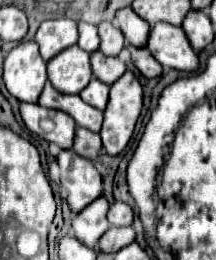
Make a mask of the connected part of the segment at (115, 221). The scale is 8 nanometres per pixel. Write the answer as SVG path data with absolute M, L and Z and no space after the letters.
M114 202L108 210L108 222L112 226L130 226L134 220L134 210L126 202Z

